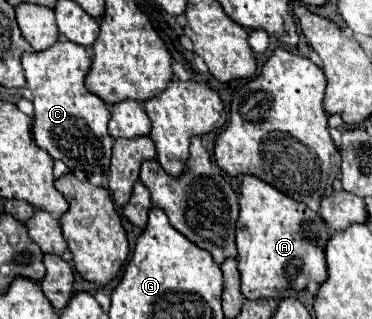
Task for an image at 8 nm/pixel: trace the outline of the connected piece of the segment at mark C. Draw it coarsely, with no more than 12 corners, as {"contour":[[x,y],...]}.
{"contour":[[64,38],[24,52],[32,136],[82,174],[106,172],[108,106],[92,58]]}

